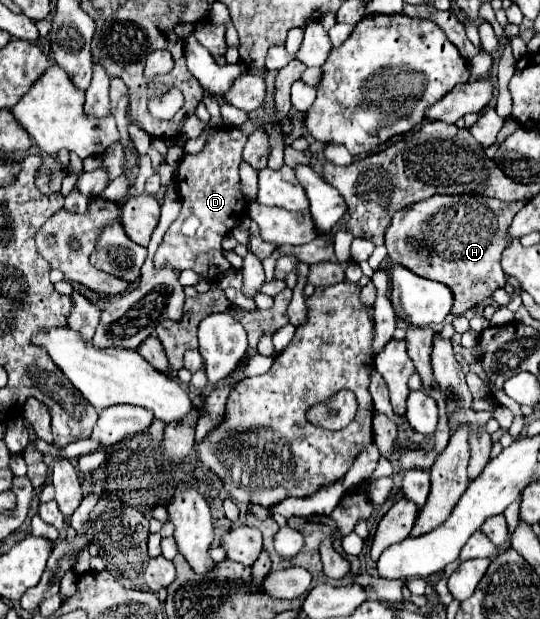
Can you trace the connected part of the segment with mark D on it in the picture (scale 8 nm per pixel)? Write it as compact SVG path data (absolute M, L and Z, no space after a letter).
M219 127L219 131L209 137L203 151L185 155L177 171L177 191L181 195L181 213L171 223L163 235L163 243L157 255L177 269L193 269L201 281L215 281L217 275L231 269L229 261L223 257L221 239L243 219L247 201L241 195L239 185L239 163L247 135L235 131L233 127Z

